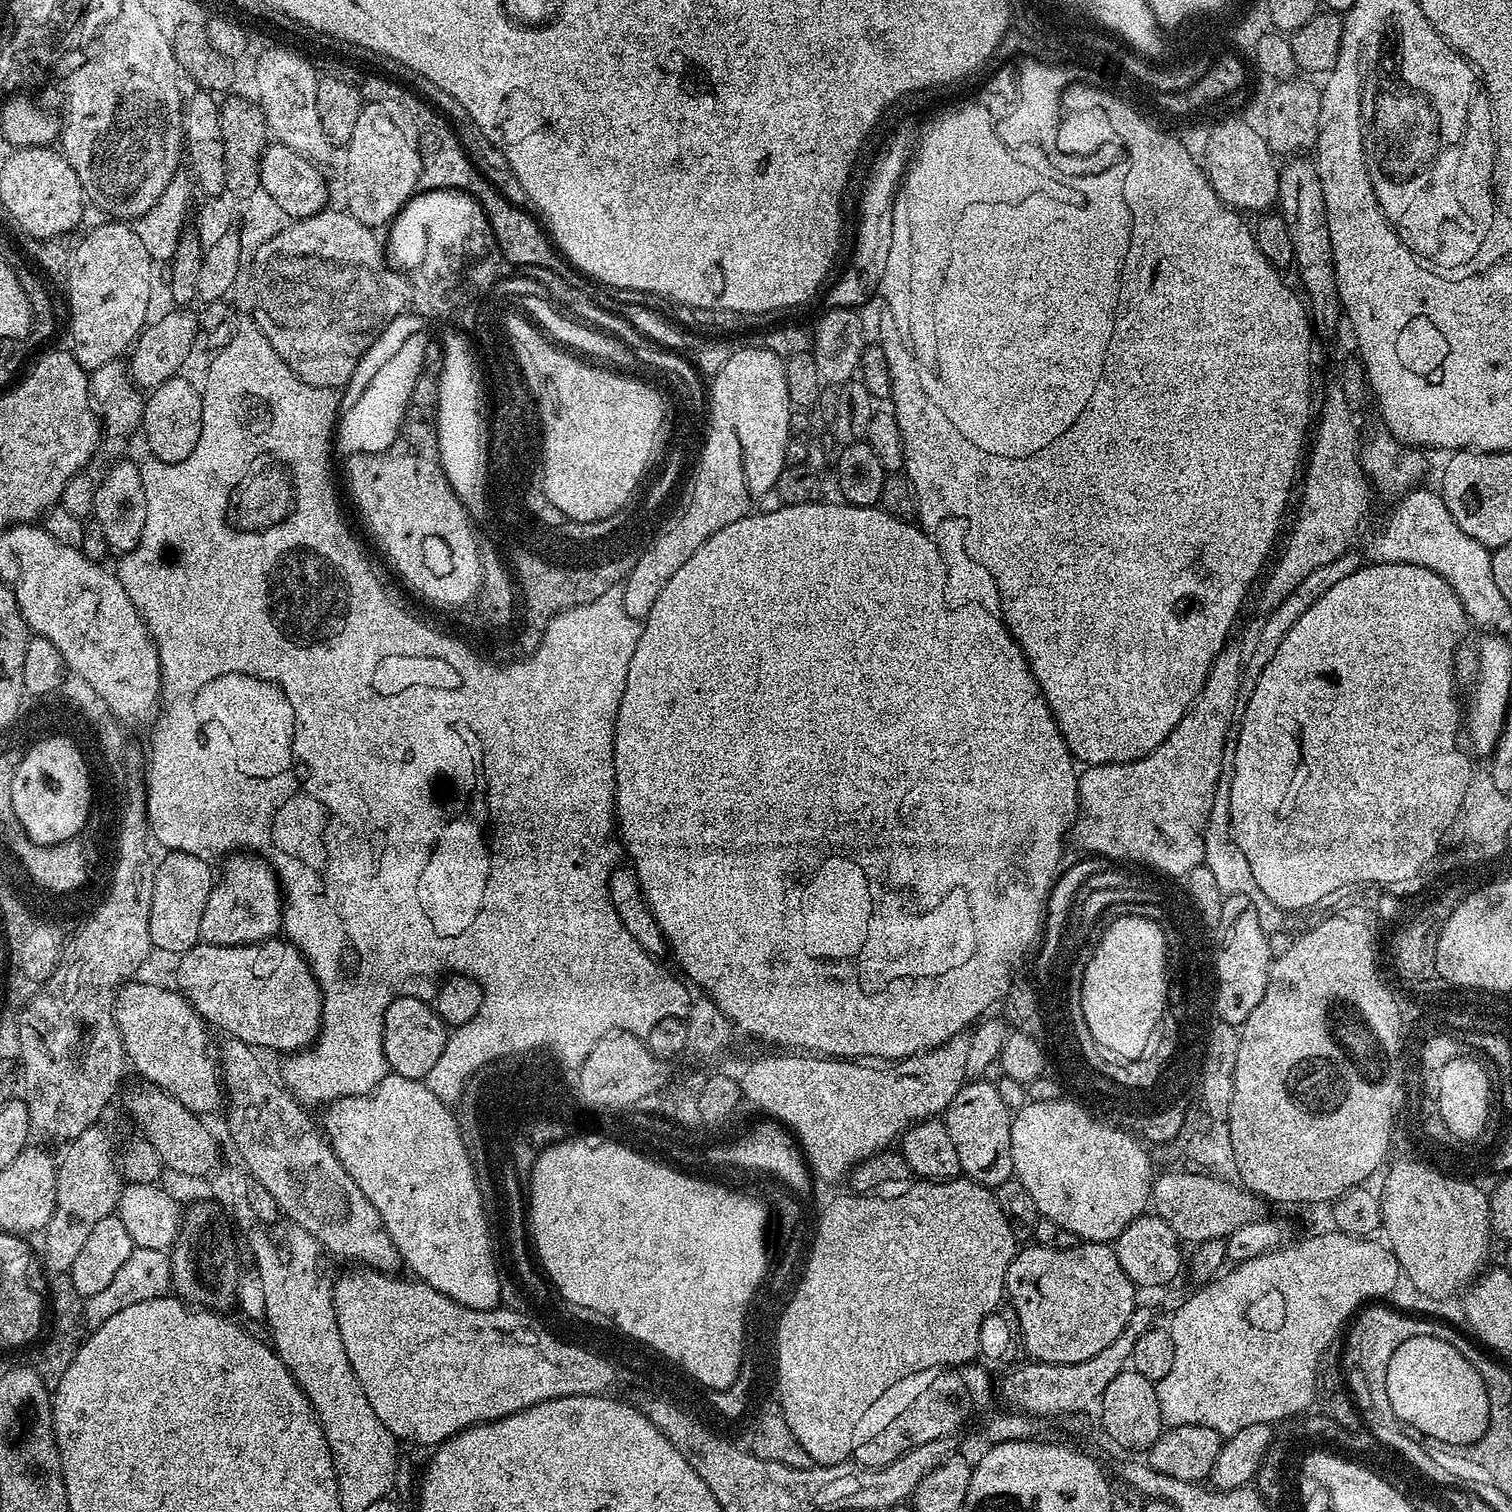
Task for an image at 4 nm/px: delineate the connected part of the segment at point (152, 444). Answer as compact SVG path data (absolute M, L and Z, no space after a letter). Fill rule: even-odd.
M184 374L172 376L162 386L151 389L144 401L144 418L142 433L148 439L148 448L155 459L167 464L177 464L190 454L194 454L194 446L198 446L198 438L202 434L202 392L184 377Z

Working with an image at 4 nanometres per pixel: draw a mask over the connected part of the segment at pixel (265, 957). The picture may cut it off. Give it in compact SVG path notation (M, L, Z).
M284 938L261 940L258 944L221 944L198 943L190 950L179 953L176 960L176 982L192 1008L201 1019L213 1029L221 1028L231 1039L251 1044L257 1050L269 1048L272 1052L295 1054L311 1048L320 1035L320 1019L324 1013L324 996L320 993L320 983L309 970L295 946Z

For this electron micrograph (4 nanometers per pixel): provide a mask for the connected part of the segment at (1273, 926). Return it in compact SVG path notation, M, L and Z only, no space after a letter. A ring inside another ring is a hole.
M1222 774L1218 778L1218 786L1214 794L1214 806L1208 815L1208 825L1204 827L1204 863L1214 873L1214 879L1218 882L1218 890L1222 890L1225 896L1245 896L1250 898L1254 910L1258 914L1258 922L1262 922L1262 930L1266 933L1283 932L1286 925L1286 913L1283 908L1274 906L1266 894L1262 894L1258 882L1254 882L1254 874L1250 874L1250 862L1246 862L1246 854L1238 848L1238 842L1232 837L1230 826L1230 782L1231 775Z

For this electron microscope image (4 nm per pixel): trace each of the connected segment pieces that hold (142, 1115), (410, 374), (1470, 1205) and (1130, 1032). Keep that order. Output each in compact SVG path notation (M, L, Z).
M139 1082L125 1087L124 1108L132 1115L134 1123L140 1127L139 1135L158 1150L165 1169L180 1176L204 1176L216 1164L220 1156L220 1148L212 1137L212 1132L203 1124L201 1117L195 1112L186 1110L182 1102L178 1102L168 1092L162 1091L157 1084Z
M425 331L409 337L405 345L385 363L376 377L373 377L373 381L366 386L366 391L358 398L358 402L343 411L334 436L335 445L339 451L341 449L344 452L343 455L378 453L393 444L394 438L400 432L410 394L414 390L414 383L421 376L421 370L424 368L429 339Z
M1416 1164L1389 1167L1386 1174L1388 1177L1384 1180L1384 1189L1379 1189L1378 1192L1380 1223L1383 1235L1388 1235L1387 1243L1396 1256L1396 1261L1400 1263L1401 1273L1424 1296L1444 1300L1456 1291L1459 1293L1485 1267L1484 1259L1493 1243L1484 1234L1487 1231L1487 1220L1483 1217L1486 1192L1477 1192L1476 1188L1468 1188L1468 1184L1452 1184L1452 1180L1436 1176L1436 1172L1428 1172L1428 1168L1416 1168Z
M1148 914L1123 916L1105 928L1096 941L1096 953L1091 953L1081 982L1081 1008L1085 1022L1105 1053L1116 1058L1121 1052L1124 1052L1124 1057L1136 1056L1136 1052L1145 1049L1144 1043L1149 1041L1151 1031L1165 1014L1170 973L1163 927Z

